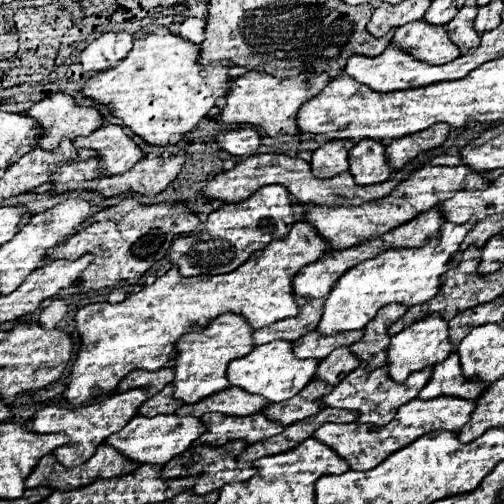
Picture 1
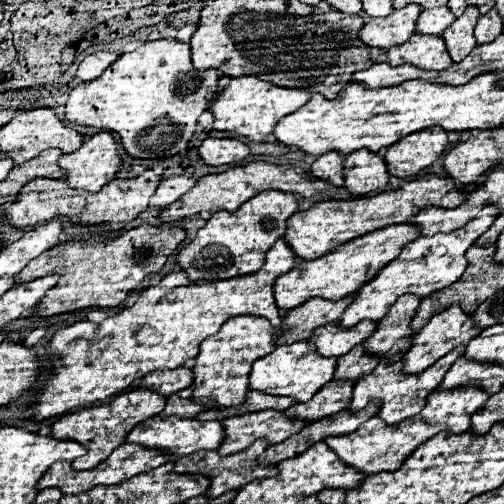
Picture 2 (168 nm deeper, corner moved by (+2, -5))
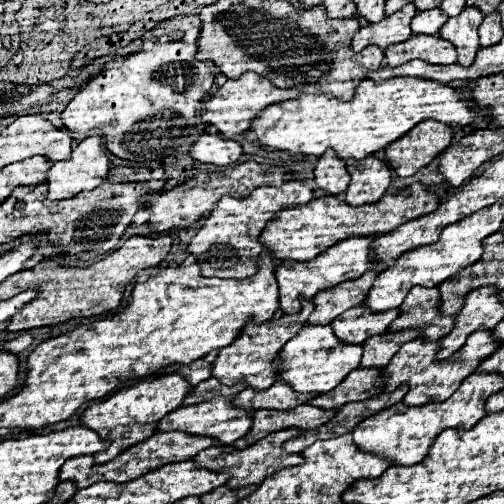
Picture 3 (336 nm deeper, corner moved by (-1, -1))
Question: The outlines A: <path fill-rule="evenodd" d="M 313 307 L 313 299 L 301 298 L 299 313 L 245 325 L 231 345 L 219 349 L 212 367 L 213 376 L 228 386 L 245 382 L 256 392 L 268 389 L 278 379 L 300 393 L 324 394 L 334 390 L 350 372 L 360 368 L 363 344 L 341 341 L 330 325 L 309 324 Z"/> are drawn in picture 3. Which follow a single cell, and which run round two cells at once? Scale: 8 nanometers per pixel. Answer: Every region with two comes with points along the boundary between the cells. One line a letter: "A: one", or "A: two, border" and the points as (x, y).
A: two, border (308, 323), (277, 353), (274, 365), (278, 369), (276, 374), (278, 378)

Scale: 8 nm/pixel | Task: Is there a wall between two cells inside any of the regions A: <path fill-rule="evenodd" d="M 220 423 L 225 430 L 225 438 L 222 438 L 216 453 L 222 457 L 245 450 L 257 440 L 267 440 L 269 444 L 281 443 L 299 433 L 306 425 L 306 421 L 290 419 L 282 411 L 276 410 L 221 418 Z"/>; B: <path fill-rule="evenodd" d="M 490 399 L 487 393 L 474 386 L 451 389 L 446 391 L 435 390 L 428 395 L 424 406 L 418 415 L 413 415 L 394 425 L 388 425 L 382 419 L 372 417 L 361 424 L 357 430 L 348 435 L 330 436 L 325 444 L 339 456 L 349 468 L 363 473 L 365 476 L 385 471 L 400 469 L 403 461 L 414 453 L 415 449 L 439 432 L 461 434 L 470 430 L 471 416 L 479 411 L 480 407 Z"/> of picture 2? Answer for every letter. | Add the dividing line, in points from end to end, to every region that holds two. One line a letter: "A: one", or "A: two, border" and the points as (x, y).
A: one
B: one

